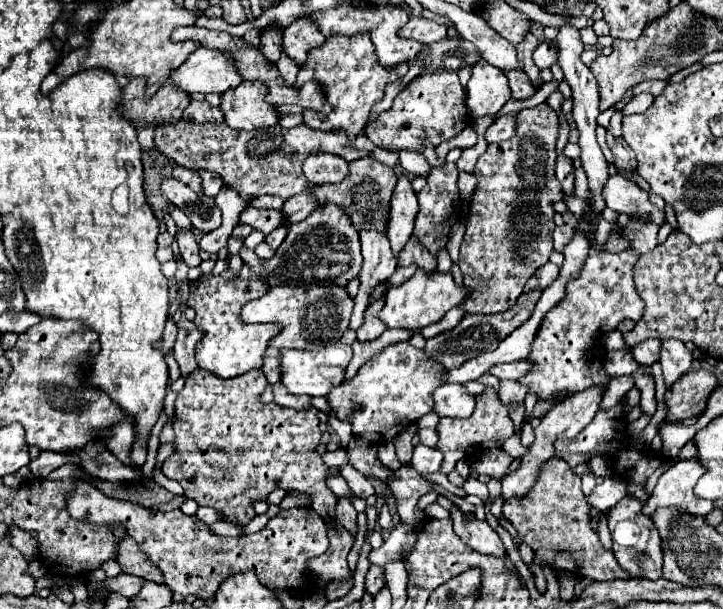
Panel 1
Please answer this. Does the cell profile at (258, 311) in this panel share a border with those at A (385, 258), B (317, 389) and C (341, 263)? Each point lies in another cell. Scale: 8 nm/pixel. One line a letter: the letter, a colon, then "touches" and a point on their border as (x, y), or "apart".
A: touches (351, 312)
B: touches (309, 349)
C: touches (307, 289)

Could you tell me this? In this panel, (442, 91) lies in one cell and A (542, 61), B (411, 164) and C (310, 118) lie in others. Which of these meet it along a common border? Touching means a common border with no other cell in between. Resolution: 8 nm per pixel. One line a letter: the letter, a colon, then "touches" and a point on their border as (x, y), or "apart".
A: apart
B: touches (420, 153)
C: touches (364, 126)

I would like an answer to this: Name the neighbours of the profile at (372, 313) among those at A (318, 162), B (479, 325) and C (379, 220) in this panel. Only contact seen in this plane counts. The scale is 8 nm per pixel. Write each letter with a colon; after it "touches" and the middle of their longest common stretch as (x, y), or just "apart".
A: apart
B: apart
C: apart

